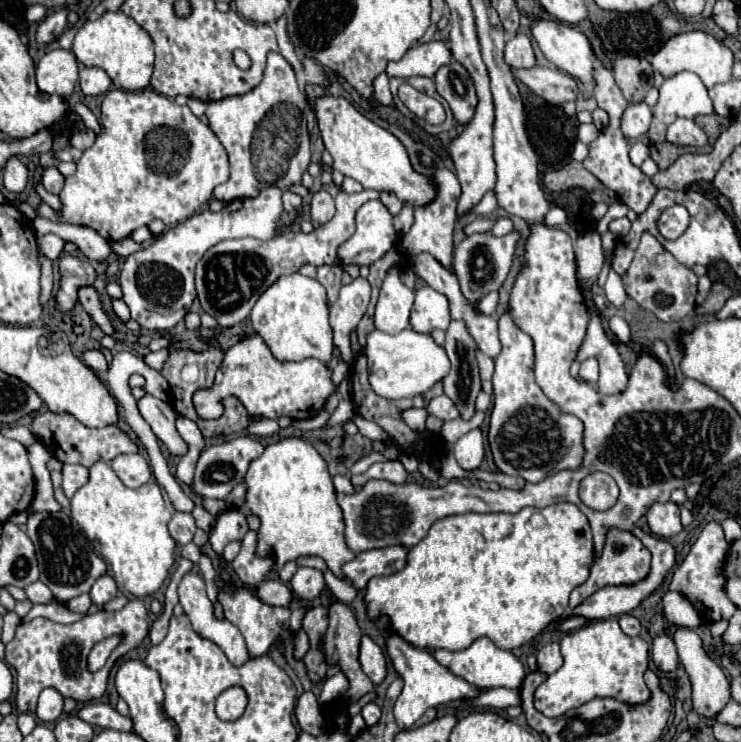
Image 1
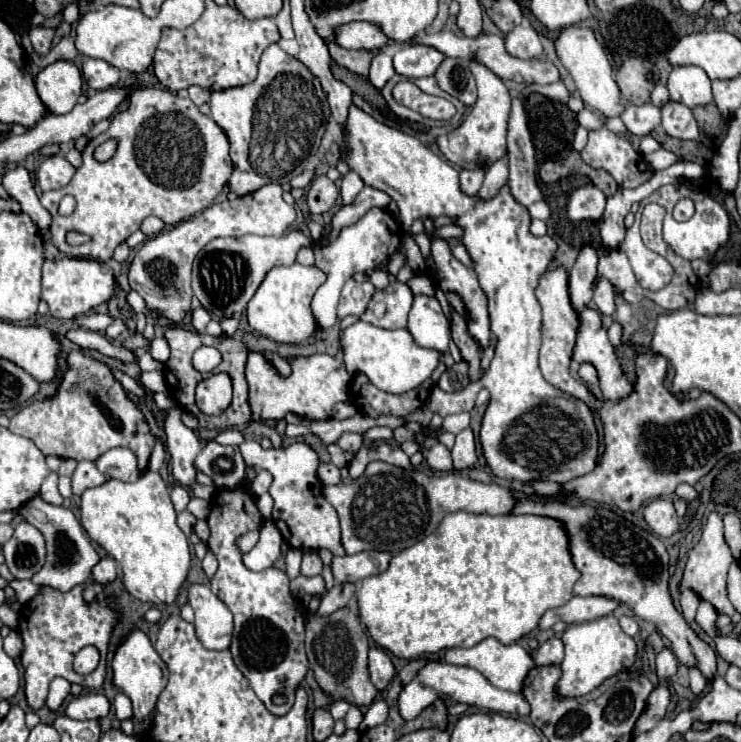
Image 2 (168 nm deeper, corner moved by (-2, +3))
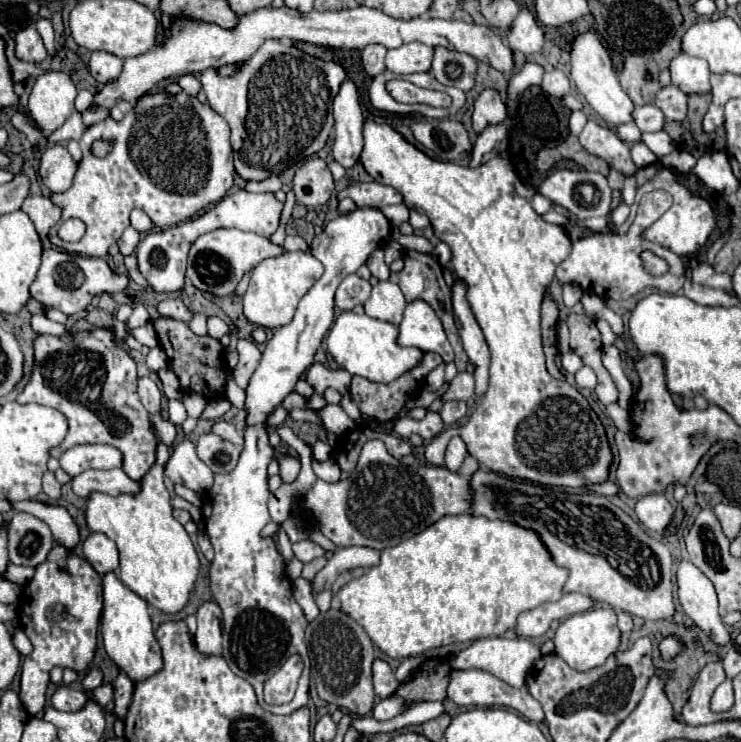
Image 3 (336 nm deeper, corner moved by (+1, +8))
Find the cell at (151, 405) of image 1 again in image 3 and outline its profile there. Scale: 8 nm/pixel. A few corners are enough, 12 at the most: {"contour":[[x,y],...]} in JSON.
{"contour":[[184,438],[166,462],[164,474],[186,488],[206,494],[212,470]]}

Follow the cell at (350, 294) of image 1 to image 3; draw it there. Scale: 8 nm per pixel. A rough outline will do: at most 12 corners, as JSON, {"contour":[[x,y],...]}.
{"contour":[[356,274],[342,280],[336,306],[352,312],[368,300],[372,286]]}

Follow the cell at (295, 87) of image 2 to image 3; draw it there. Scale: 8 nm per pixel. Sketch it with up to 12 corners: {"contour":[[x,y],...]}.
{"contour":[[266,40],[200,80],[234,168],[262,182],[314,156],[346,72]]}

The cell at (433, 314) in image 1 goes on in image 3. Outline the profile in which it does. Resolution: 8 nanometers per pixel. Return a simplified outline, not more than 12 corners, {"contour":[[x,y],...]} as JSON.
{"contour":[[424,300],[406,306],[398,344],[436,352],[454,350],[440,318]]}

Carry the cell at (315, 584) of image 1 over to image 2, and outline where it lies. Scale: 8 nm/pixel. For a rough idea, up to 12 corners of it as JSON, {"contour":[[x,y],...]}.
{"contour":[[303,549],[301,573],[319,575],[323,563],[313,549]]}

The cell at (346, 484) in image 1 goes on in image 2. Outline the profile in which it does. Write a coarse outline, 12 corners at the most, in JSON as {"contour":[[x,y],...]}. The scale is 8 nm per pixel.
{"contour":[[333,463],[319,465],[323,485],[341,483],[339,469]]}

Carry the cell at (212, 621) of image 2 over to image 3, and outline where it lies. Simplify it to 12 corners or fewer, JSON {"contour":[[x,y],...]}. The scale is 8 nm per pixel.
{"contour":[[214,600],[198,612],[196,646],[222,654],[222,610]]}

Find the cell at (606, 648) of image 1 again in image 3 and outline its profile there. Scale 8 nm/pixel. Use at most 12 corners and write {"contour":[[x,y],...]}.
{"contour":[[612,608],[566,618],[556,654],[588,672],[620,648]]}

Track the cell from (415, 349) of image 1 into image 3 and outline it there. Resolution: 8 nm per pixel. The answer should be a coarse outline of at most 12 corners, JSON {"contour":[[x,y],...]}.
{"contour":[[342,312],[326,344],[336,364],[378,384],[424,356],[394,324]]}

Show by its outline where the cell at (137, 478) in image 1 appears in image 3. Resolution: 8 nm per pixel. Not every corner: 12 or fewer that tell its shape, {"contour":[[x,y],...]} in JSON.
{"contour":[[76,446],[60,456],[60,468],[76,476],[88,468],[122,468],[112,446]]}

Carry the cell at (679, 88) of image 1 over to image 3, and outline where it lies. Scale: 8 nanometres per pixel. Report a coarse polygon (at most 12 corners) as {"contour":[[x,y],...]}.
{"contour":[[680,52],[672,84],[686,94],[710,92],[708,62]]}

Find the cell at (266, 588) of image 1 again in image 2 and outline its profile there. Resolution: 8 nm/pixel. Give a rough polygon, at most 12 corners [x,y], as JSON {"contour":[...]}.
{"contour":[[299,575],[291,581],[291,593],[325,595],[321,575]]}

